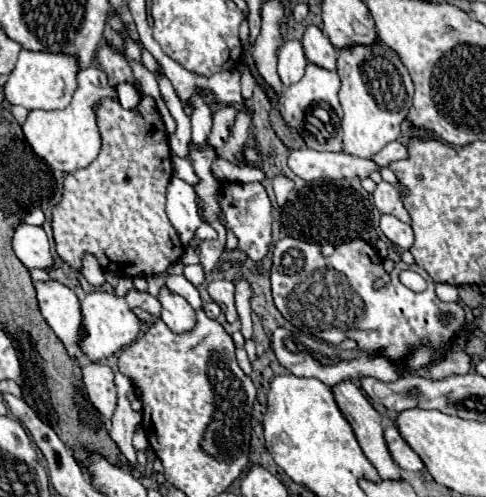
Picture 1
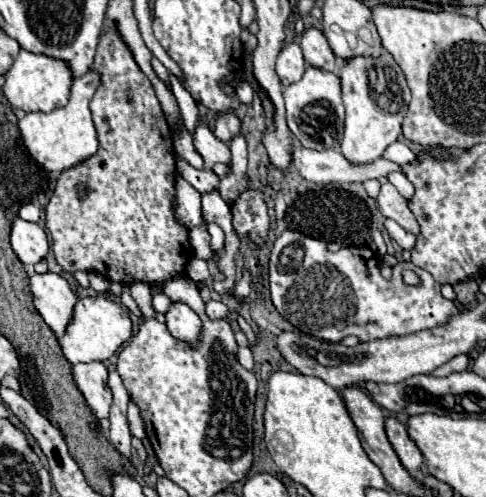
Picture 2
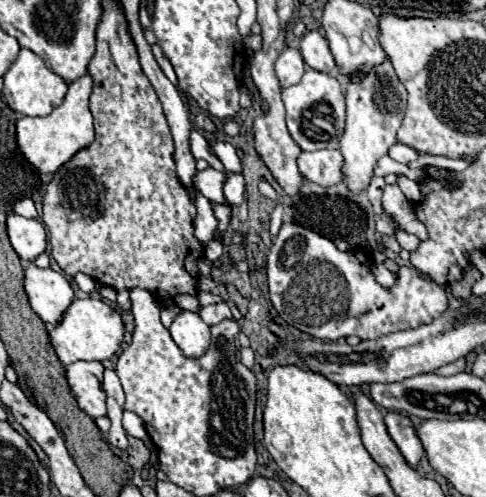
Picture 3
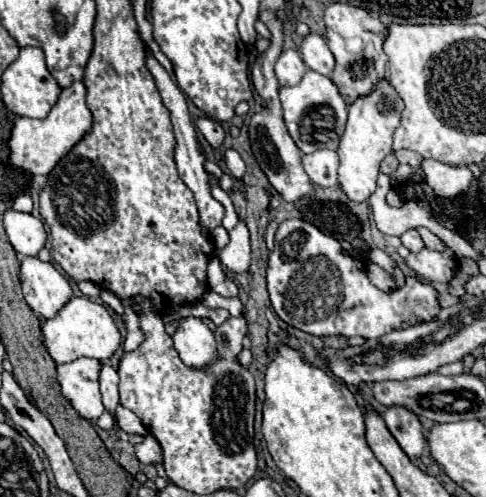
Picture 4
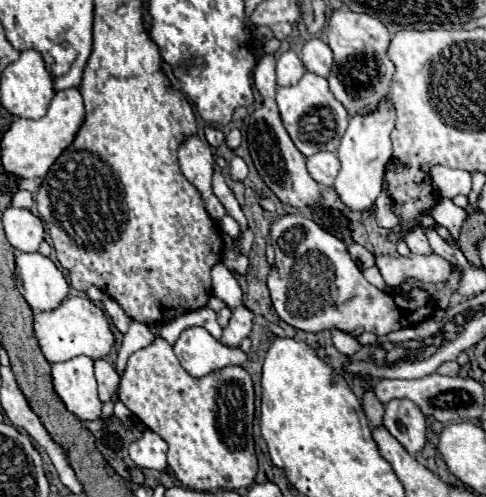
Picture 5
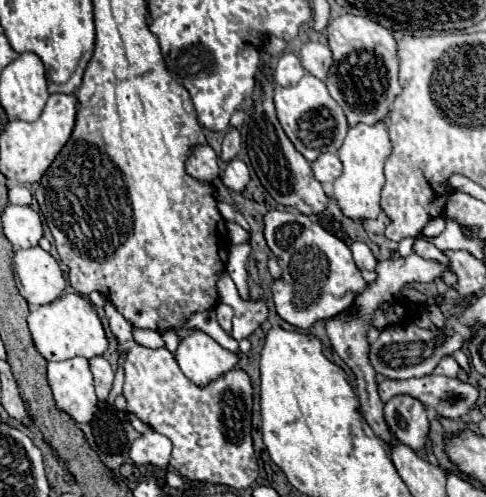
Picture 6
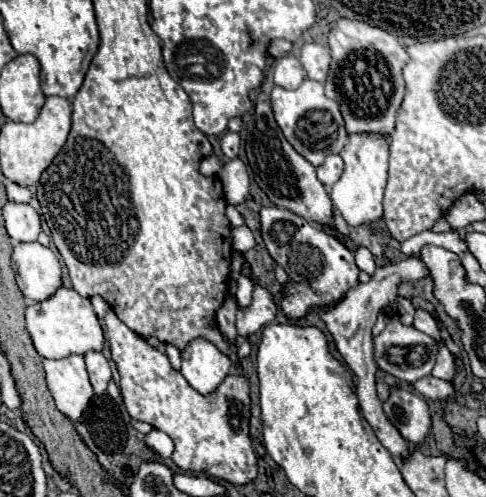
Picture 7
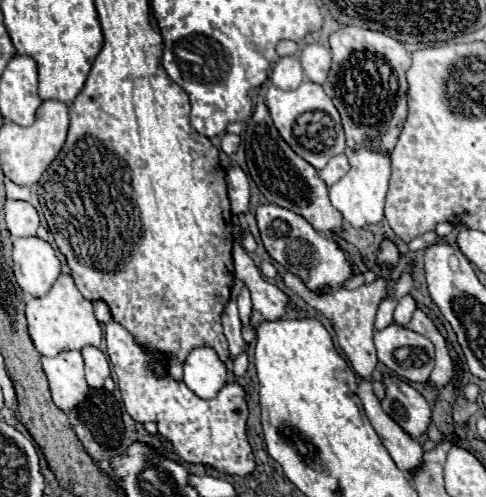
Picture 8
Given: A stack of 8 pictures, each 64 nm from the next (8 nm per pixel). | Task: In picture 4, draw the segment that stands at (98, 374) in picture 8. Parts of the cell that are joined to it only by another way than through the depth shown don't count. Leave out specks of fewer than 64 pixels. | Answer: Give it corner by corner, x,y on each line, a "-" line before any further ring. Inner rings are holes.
102,364
102,370
100,370
100,392
102,392
102,402
106,410
116,418
116,406
120,404
118,372
108,364

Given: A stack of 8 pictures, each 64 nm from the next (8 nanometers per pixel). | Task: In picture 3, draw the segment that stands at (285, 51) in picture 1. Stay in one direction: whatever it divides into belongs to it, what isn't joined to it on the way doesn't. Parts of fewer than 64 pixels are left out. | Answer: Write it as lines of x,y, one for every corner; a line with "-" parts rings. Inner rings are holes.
284,48
276,60
276,76
278,76
280,84
284,88
298,84
304,70
306,70
306,64
304,64
300,50
298,48

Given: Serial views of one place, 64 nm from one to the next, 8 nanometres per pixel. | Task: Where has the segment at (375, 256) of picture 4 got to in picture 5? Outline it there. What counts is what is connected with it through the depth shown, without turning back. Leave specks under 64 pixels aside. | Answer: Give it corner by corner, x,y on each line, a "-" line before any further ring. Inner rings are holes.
378,254
376,266
380,268
384,280
392,286
400,286
402,280
416,278
422,282
446,282
452,274
452,264
442,256
387,256

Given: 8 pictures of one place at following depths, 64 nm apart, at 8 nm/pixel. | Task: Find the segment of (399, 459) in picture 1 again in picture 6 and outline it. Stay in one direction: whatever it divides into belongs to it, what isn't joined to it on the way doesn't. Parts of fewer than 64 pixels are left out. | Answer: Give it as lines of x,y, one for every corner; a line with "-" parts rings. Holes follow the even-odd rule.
394,396
384,404
384,418
392,436
412,450
420,450
428,438
426,408
412,396

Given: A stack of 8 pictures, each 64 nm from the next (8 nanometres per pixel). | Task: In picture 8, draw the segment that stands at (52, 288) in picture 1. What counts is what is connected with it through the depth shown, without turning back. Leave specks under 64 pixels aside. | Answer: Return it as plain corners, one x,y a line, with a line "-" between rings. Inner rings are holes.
40,238
14,240
14,276
20,288
32,298
42,298
60,276
60,260
52,246

